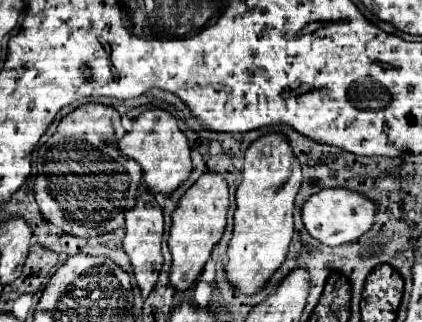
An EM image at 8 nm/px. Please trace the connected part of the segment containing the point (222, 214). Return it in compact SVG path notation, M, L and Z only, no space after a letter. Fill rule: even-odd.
M219 171L201 173L201 177L179 199L179 205L171 215L173 225L169 233L169 251L173 255L169 281L177 291L191 287L191 283L203 271L213 245L223 235L223 229L227 223L227 209L229 209L229 185Z

